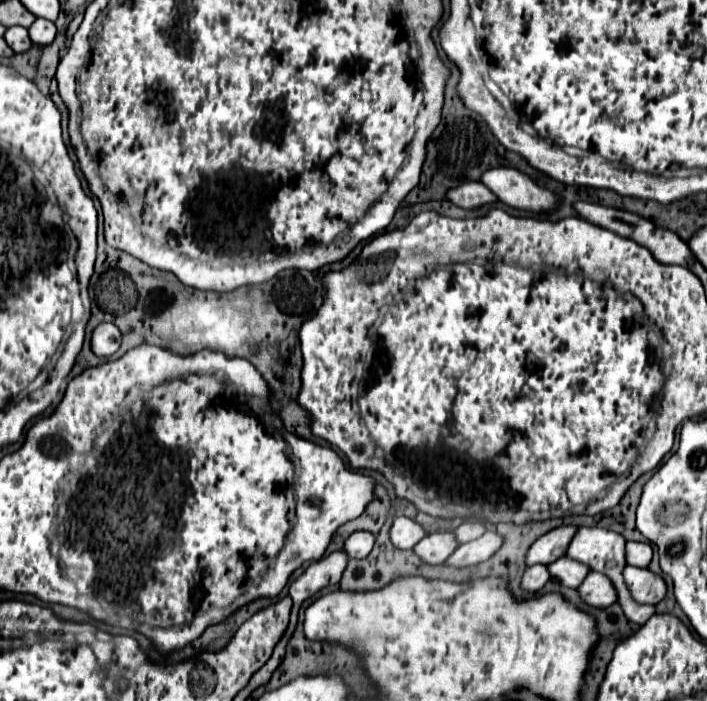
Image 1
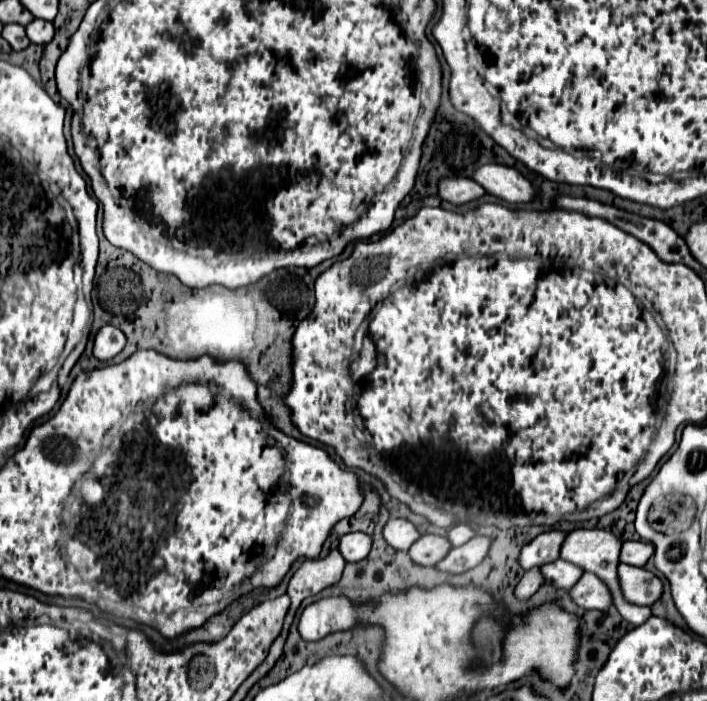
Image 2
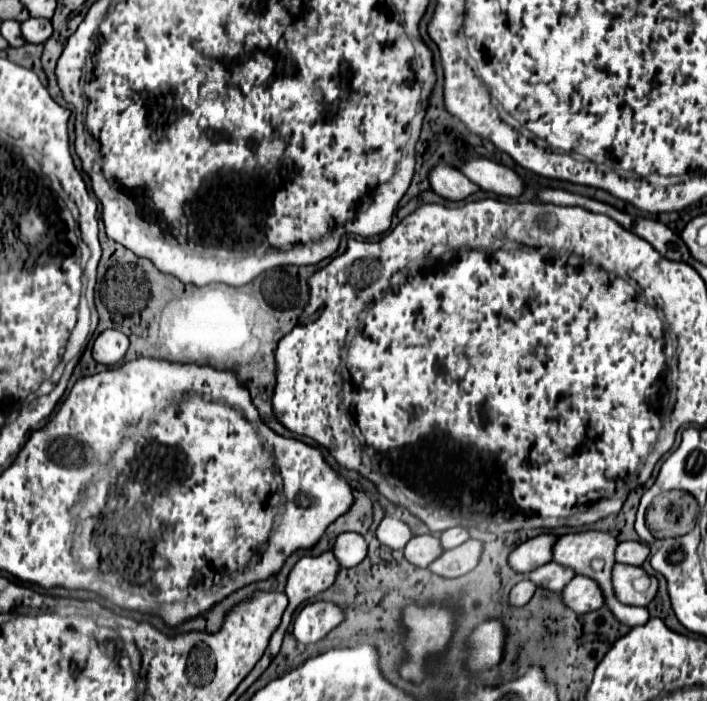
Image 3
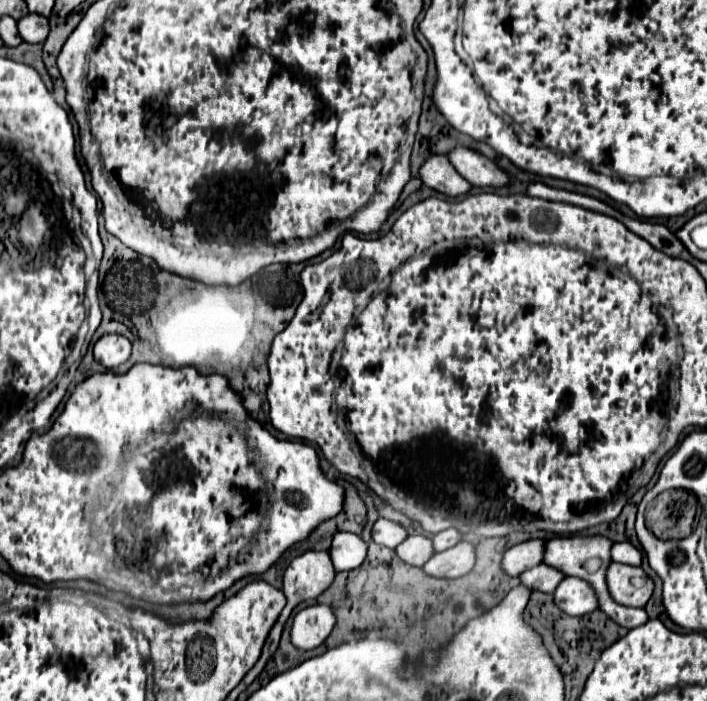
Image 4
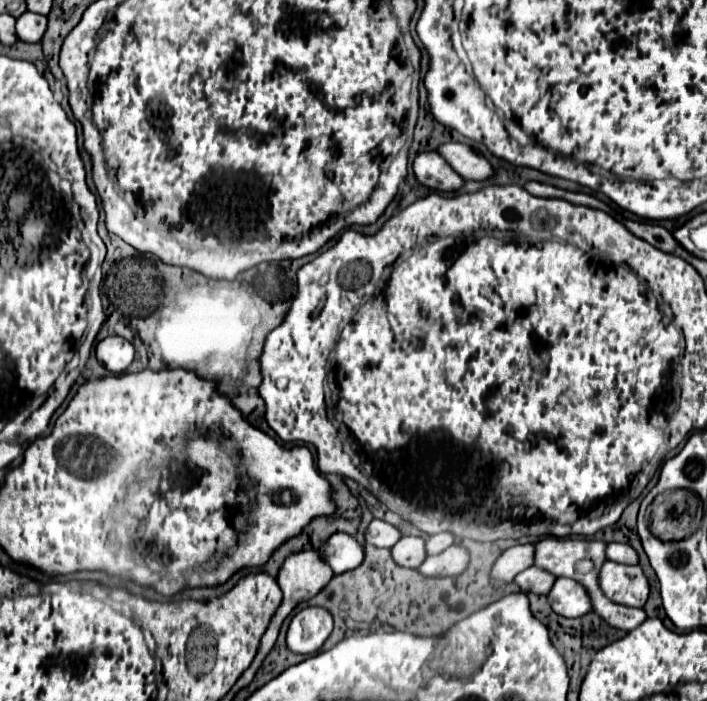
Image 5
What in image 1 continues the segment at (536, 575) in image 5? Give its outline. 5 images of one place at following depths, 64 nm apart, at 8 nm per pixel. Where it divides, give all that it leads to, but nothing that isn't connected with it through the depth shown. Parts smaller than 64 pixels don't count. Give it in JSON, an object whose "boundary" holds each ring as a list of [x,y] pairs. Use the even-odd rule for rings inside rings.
{"boundary":[[[562,556],[560,560],[548,564],[548,572],[550,576],[560,582],[562,586],[568,586],[568,588],[578,588],[578,584],[586,578],[586,574],[590,572],[590,568],[586,568],[584,564],[576,562],[576,560],[570,560],[566,556]]]}

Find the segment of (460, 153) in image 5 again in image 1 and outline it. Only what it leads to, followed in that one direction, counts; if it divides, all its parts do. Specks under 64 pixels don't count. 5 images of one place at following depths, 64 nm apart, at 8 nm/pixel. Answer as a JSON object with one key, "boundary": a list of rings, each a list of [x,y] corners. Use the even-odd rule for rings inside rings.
{"boundary":[[[488,168],[480,182],[488,186],[498,196],[498,200],[512,208],[544,212],[558,204],[558,198],[552,192],[540,188],[526,174],[514,168]]]}

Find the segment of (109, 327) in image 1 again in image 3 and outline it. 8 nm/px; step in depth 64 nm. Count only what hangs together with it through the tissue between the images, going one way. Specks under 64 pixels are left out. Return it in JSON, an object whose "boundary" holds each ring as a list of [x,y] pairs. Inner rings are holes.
{"boundary":[[[106,330],[94,342],[94,348],[92,348],[94,360],[104,364],[104,366],[112,366],[112,364],[116,364],[124,358],[124,354],[128,350],[128,344],[130,342],[122,332]]]}

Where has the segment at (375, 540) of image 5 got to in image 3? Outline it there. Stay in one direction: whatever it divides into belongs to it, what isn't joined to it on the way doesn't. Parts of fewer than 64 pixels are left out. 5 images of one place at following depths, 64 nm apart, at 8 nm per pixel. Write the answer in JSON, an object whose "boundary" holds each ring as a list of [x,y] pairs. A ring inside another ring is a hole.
{"boundary":[[[384,516],[376,528],[376,538],[392,550],[402,550],[406,546],[406,542],[412,538],[412,532],[404,522],[400,522],[392,516]]]}

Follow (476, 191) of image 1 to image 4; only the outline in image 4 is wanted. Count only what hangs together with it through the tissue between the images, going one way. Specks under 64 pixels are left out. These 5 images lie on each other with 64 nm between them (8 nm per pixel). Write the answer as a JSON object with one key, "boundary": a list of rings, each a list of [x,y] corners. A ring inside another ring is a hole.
{"boundary":[[[430,156],[420,166],[420,180],[424,186],[442,192],[446,196],[460,196],[470,190],[468,180],[464,180],[446,156]]]}

